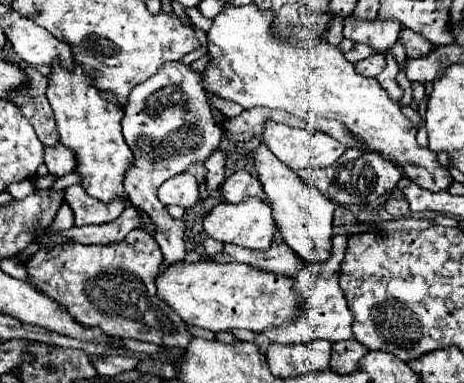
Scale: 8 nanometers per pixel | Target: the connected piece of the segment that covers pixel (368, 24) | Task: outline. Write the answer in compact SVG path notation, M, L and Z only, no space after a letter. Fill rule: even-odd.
M344 17L344 37L352 39L354 43L366 43L376 51L390 51L396 43L402 25L396 19L352 19Z

